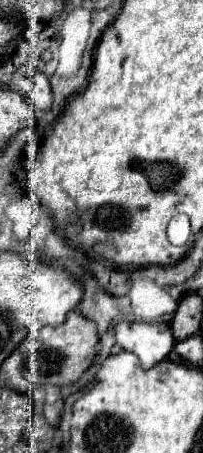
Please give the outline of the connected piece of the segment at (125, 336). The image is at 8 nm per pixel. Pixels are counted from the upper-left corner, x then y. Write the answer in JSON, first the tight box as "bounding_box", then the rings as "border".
{"bounding_box":[116,321,176,369],"border":[[[124,321],[116,327],[116,343],[124,351],[134,353],[140,359],[142,367],[148,369],[168,357],[168,353],[176,345],[176,339],[168,323]]]}

